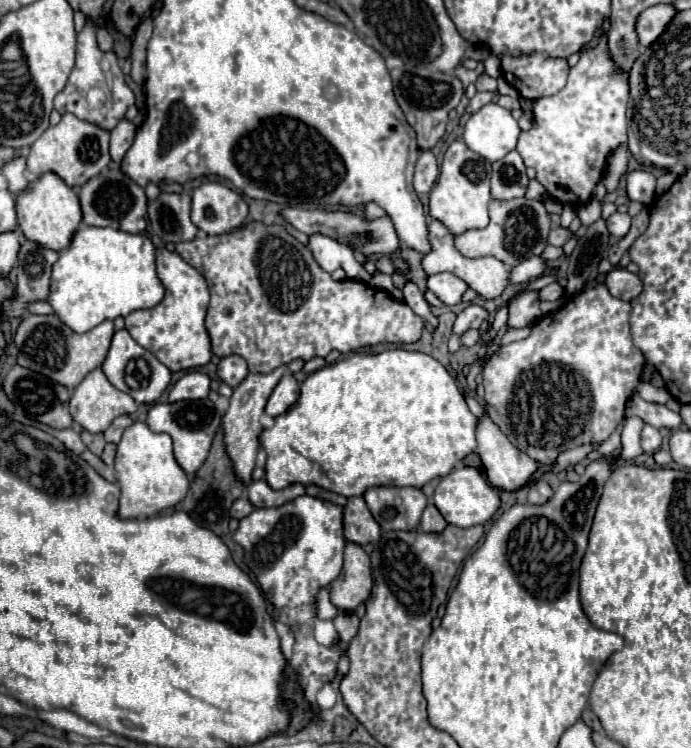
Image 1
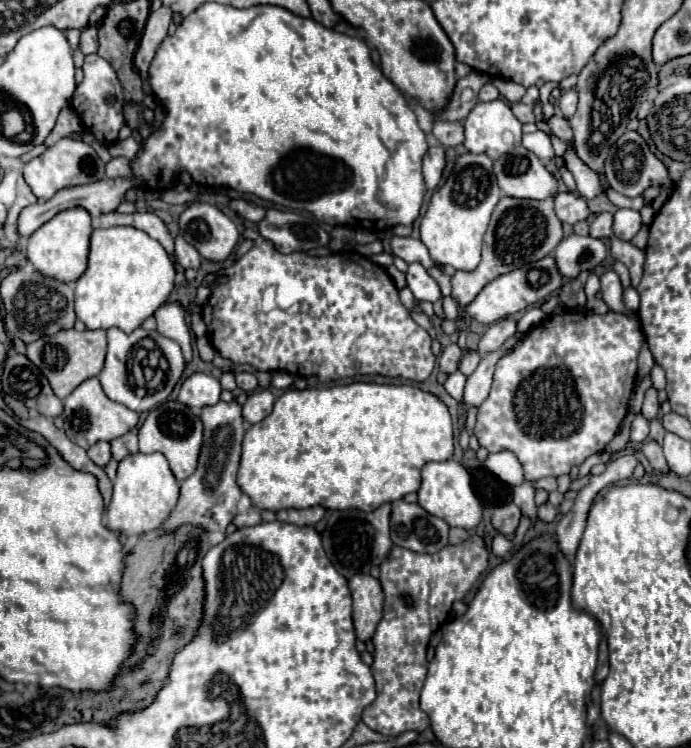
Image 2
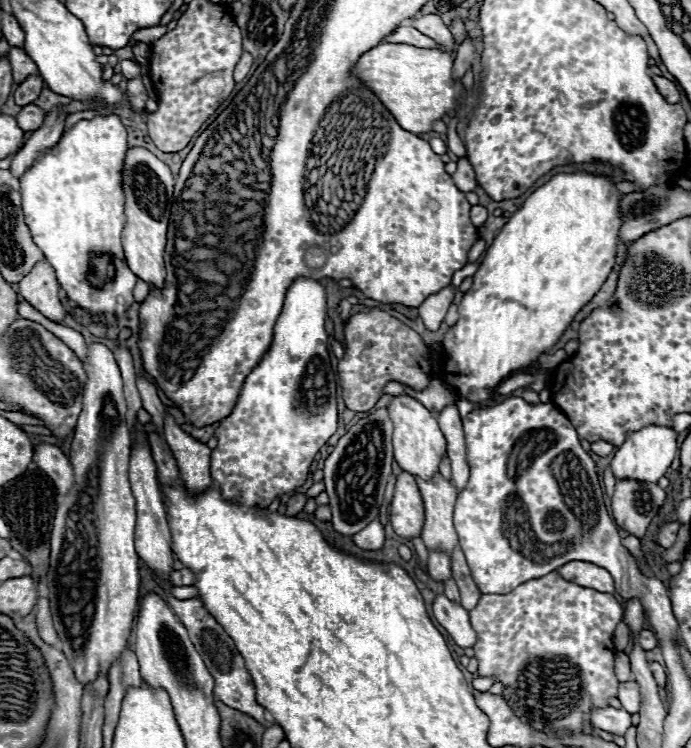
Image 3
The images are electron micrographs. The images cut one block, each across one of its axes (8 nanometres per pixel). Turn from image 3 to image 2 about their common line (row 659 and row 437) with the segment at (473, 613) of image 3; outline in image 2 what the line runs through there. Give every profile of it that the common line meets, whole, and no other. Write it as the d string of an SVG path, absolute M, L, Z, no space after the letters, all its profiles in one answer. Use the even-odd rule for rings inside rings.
M582 310L550 314L540 326L530 330L510 354L498 360L490 396L478 408L474 432L478 444L488 452L512 452L522 464L526 480L570 474L572 466L580 466L588 456L604 452L606 444L616 436L636 386L642 340L640 322L624 314L608 312L600 316Z

